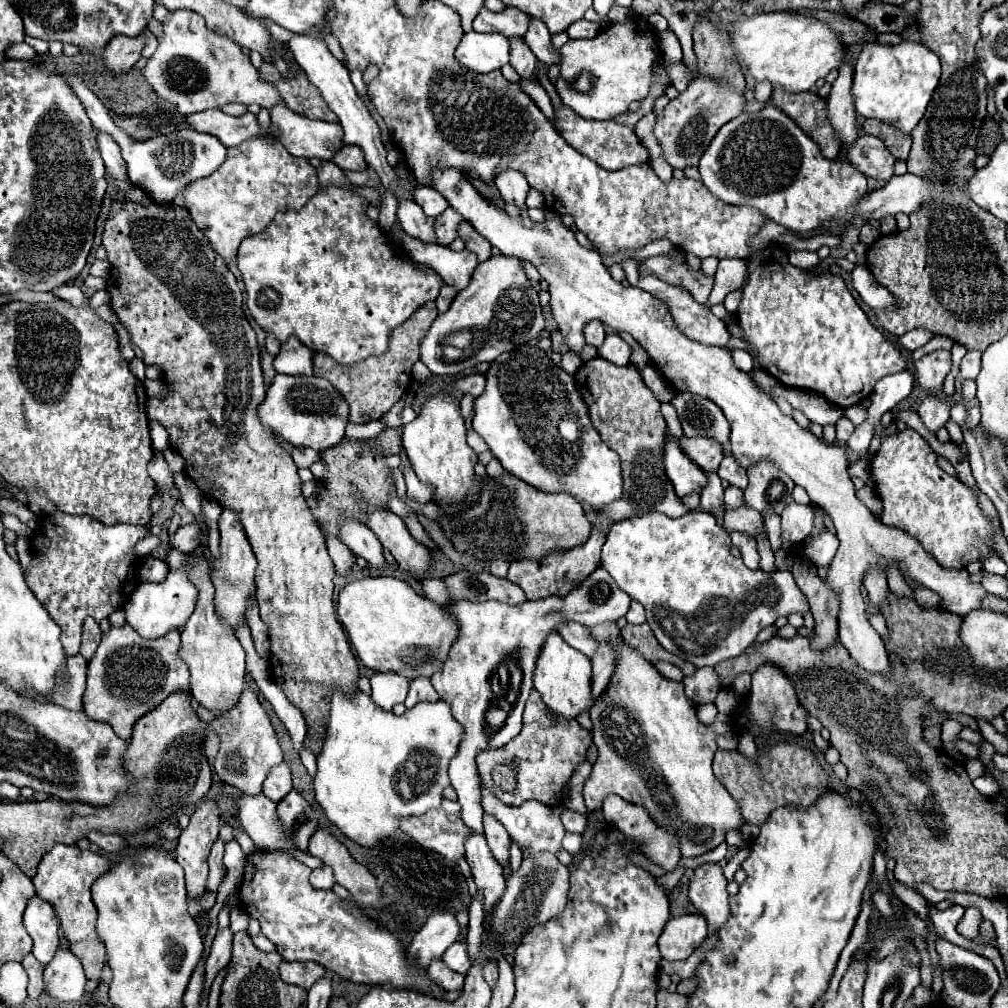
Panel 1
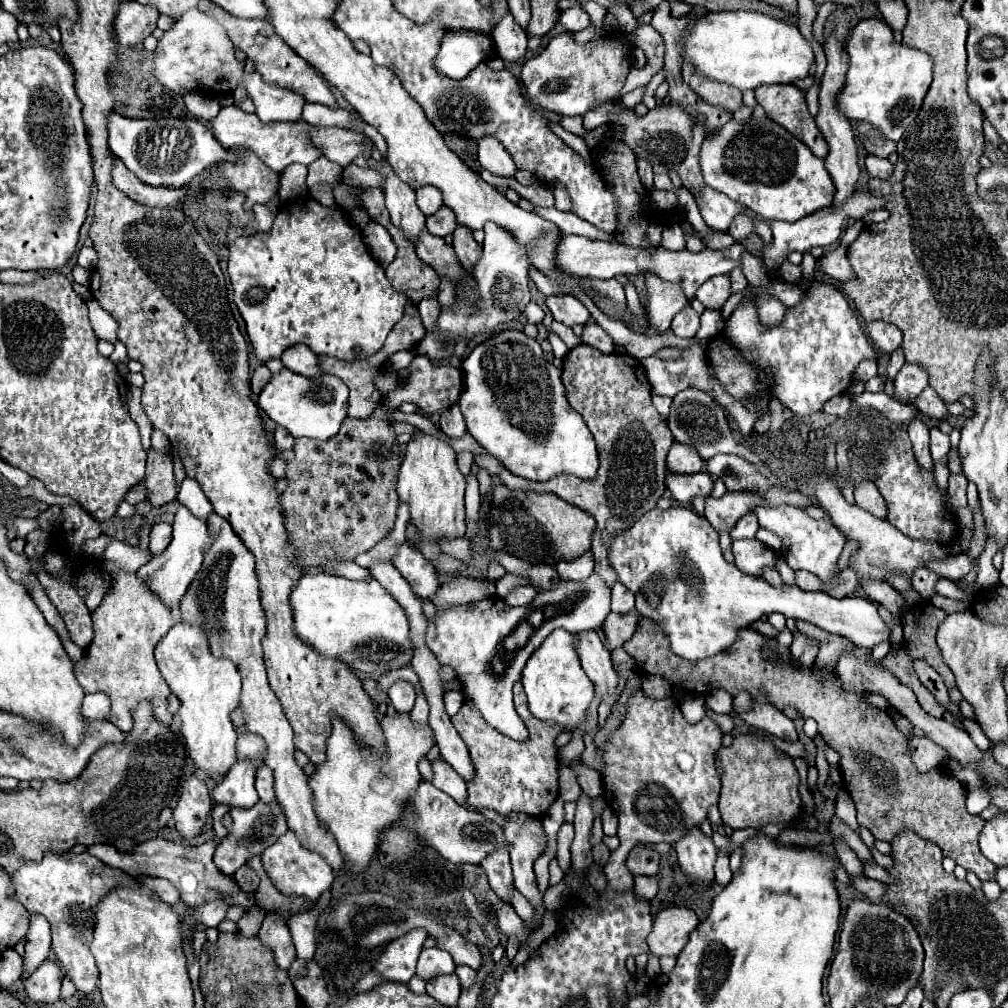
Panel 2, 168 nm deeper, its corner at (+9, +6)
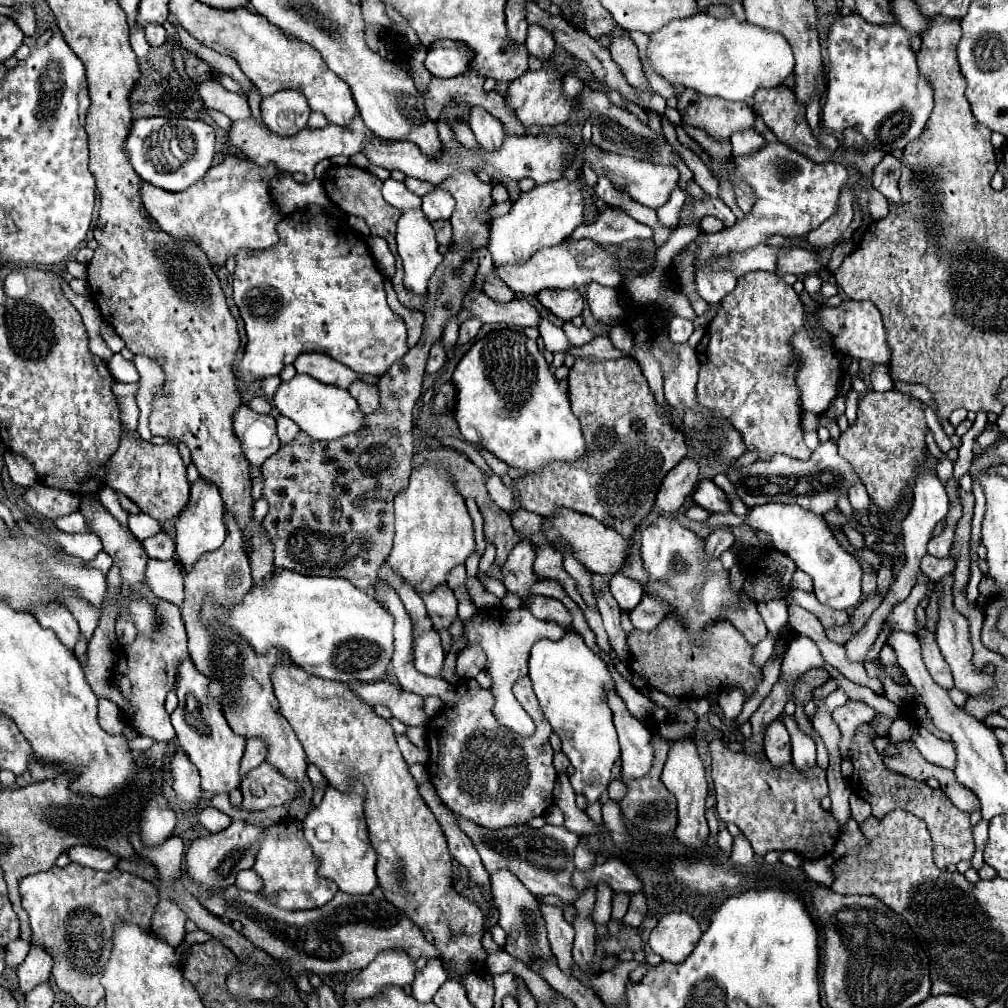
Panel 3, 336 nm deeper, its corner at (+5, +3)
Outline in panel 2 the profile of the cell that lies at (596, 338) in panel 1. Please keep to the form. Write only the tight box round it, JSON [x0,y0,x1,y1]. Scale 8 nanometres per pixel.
[546,296,590,326]

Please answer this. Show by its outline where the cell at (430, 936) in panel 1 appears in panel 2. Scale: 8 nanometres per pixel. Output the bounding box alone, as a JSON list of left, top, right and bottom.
[374,928,428,984]

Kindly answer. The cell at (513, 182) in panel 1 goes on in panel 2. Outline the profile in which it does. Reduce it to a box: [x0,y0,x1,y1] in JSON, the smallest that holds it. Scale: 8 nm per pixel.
[478,136,516,178]

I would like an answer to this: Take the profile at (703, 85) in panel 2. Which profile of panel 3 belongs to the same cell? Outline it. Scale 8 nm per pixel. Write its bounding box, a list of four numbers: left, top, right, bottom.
[678,89,754,139]

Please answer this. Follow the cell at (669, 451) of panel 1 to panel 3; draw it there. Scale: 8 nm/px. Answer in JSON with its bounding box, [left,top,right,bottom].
[692,479,730,513]

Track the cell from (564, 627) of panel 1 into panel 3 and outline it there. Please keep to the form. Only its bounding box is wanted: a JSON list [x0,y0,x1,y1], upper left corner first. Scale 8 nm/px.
[606,691,652,777]

